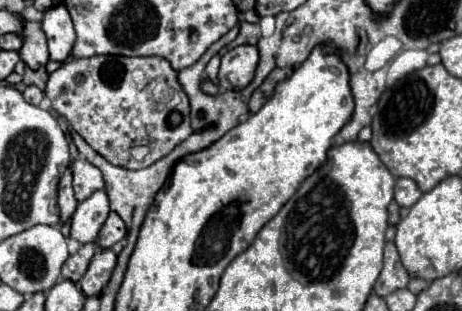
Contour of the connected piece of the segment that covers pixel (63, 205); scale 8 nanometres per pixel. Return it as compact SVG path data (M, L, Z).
M66 172L60 180L60 190L58 190L58 206L60 206L60 226L64 226L74 210L76 210L76 198L74 198L74 192L72 192L72 182L70 182L70 172Z

